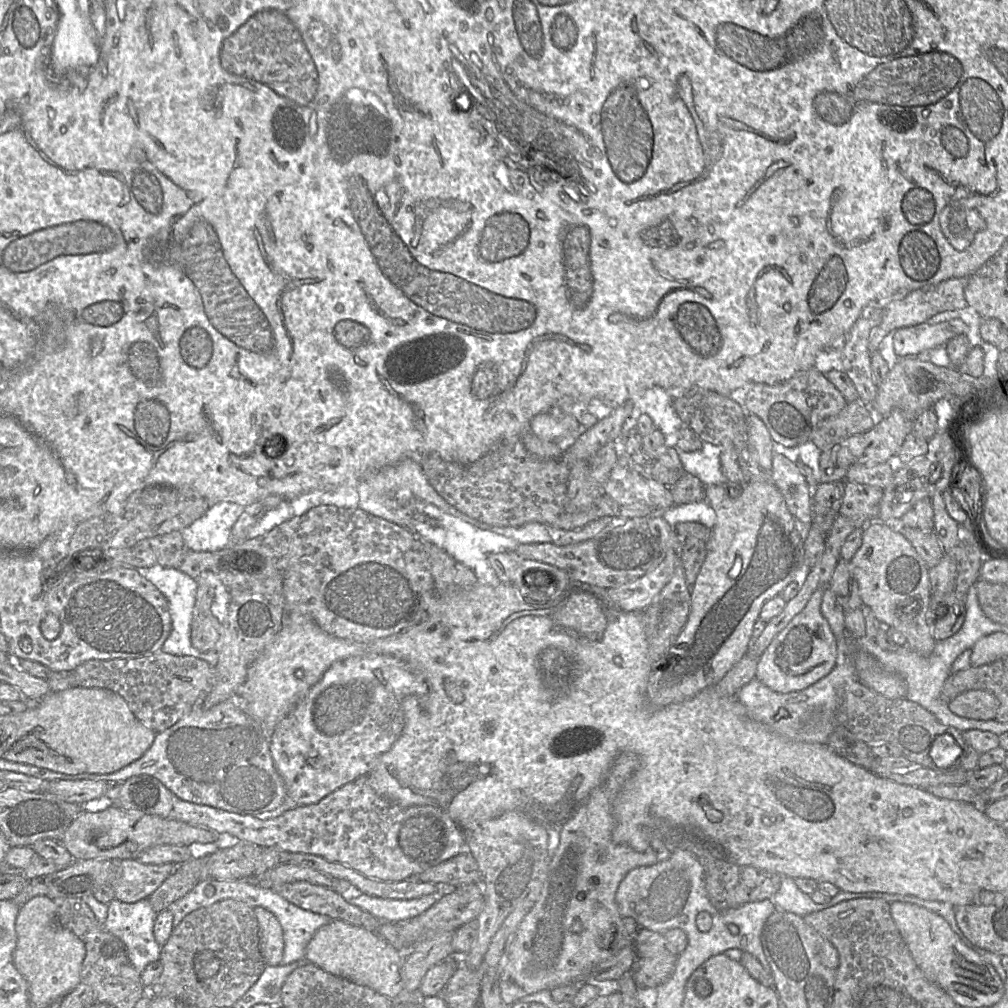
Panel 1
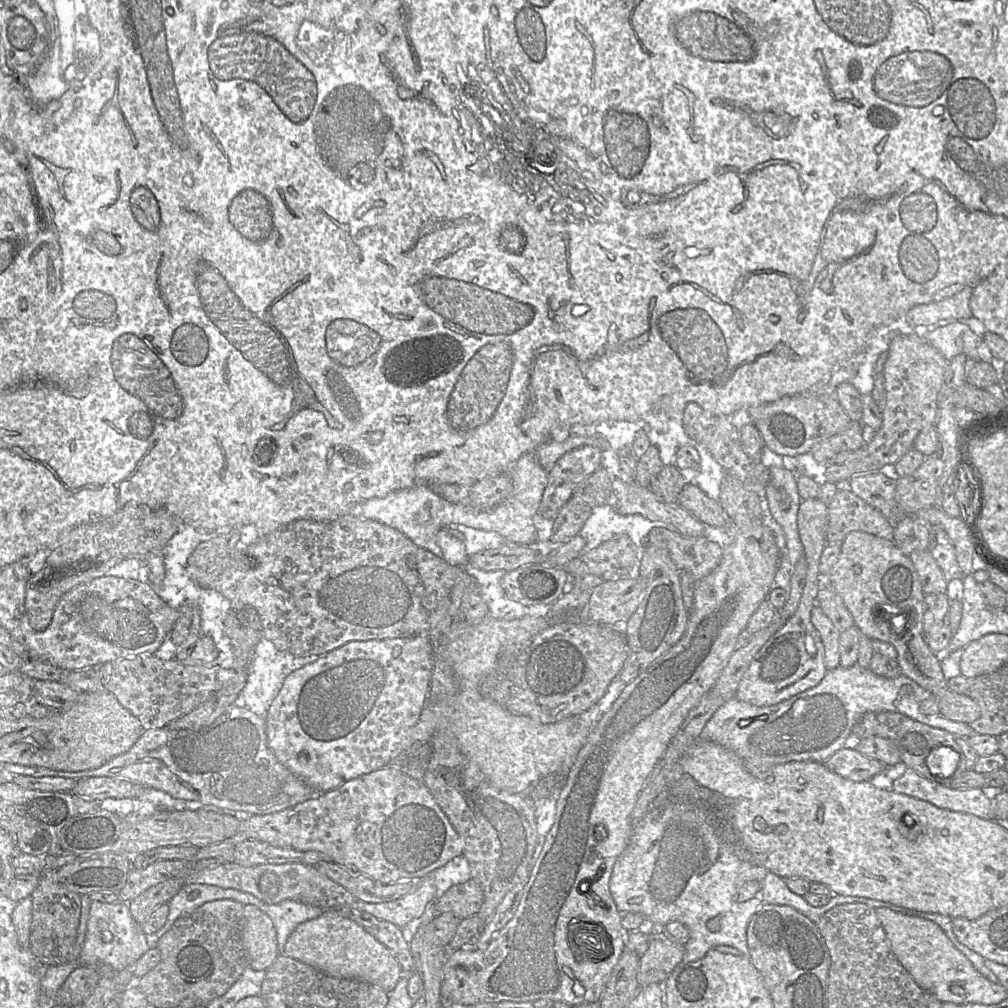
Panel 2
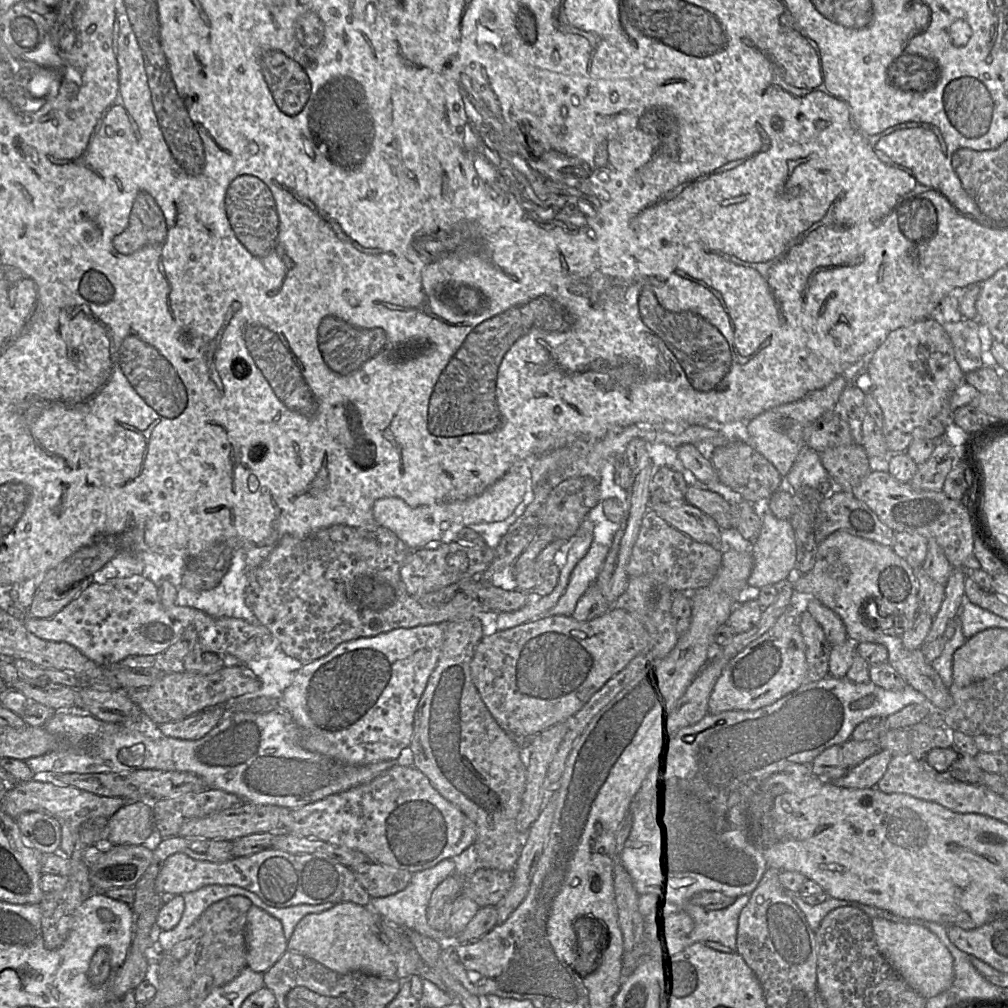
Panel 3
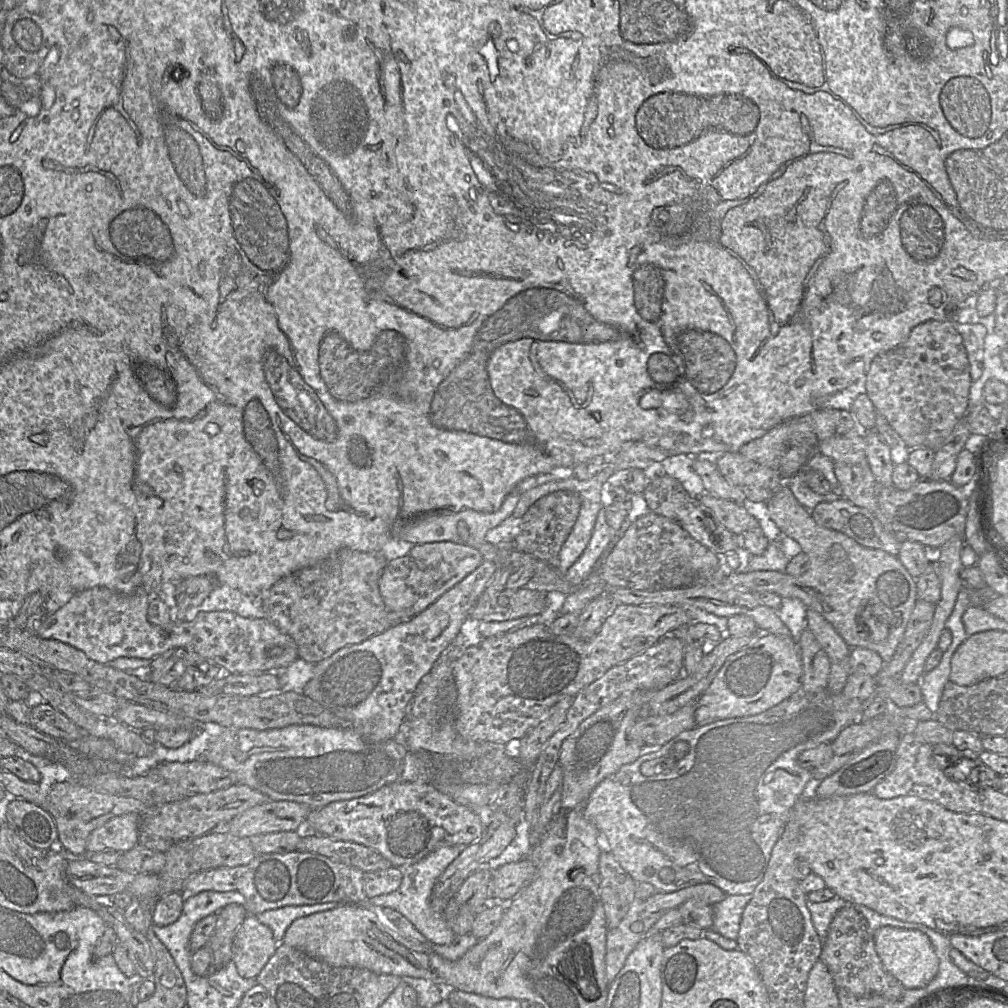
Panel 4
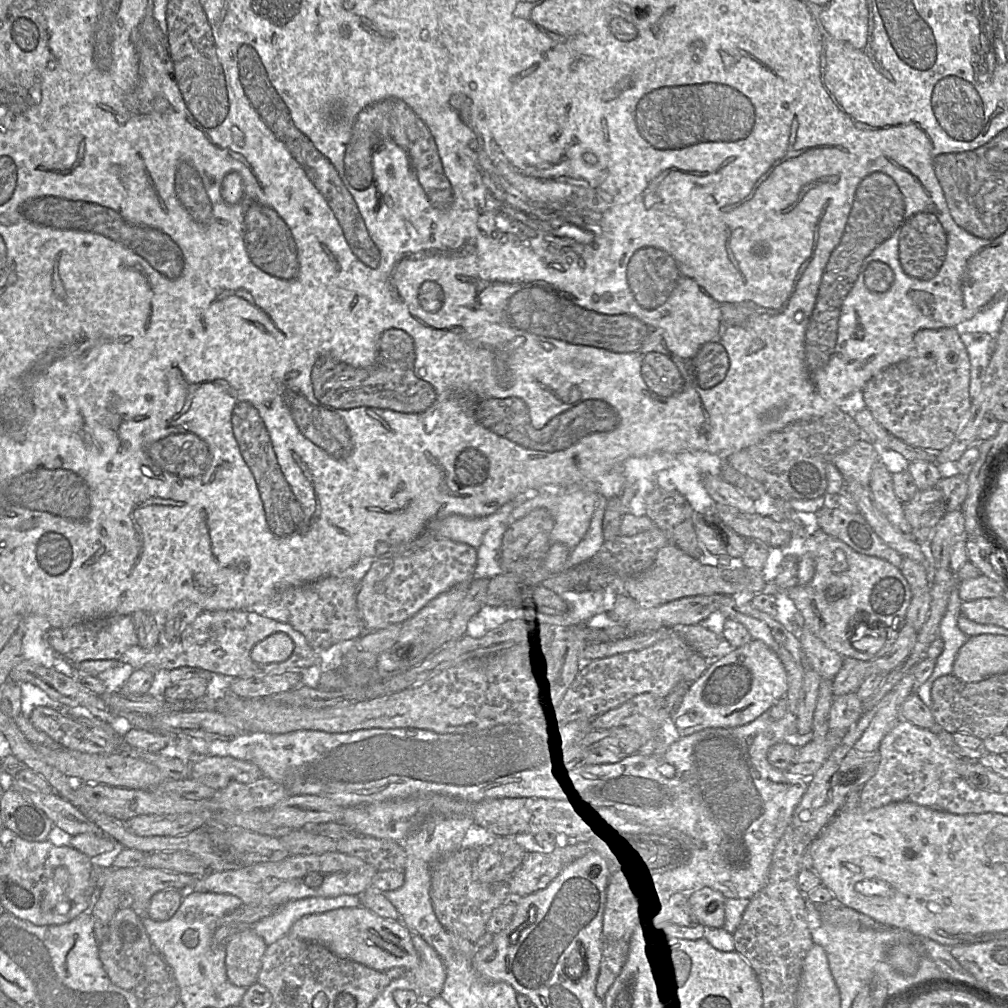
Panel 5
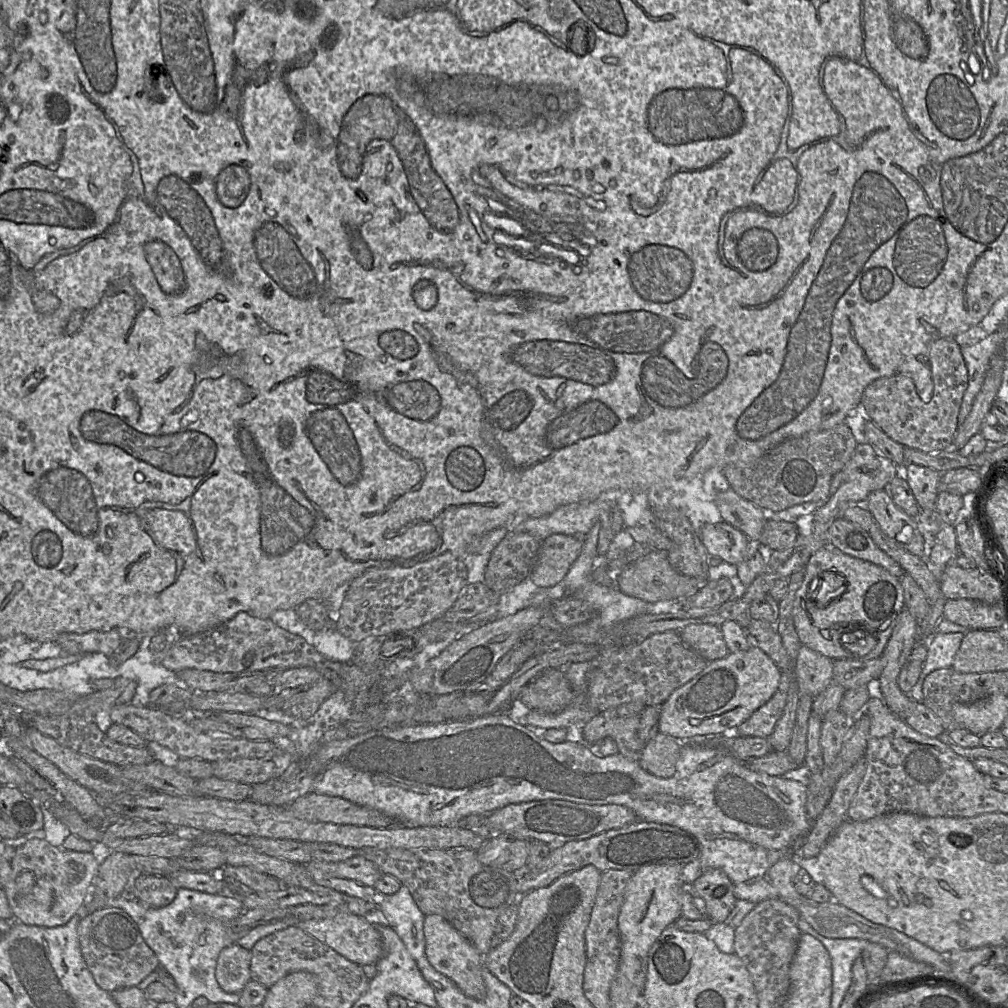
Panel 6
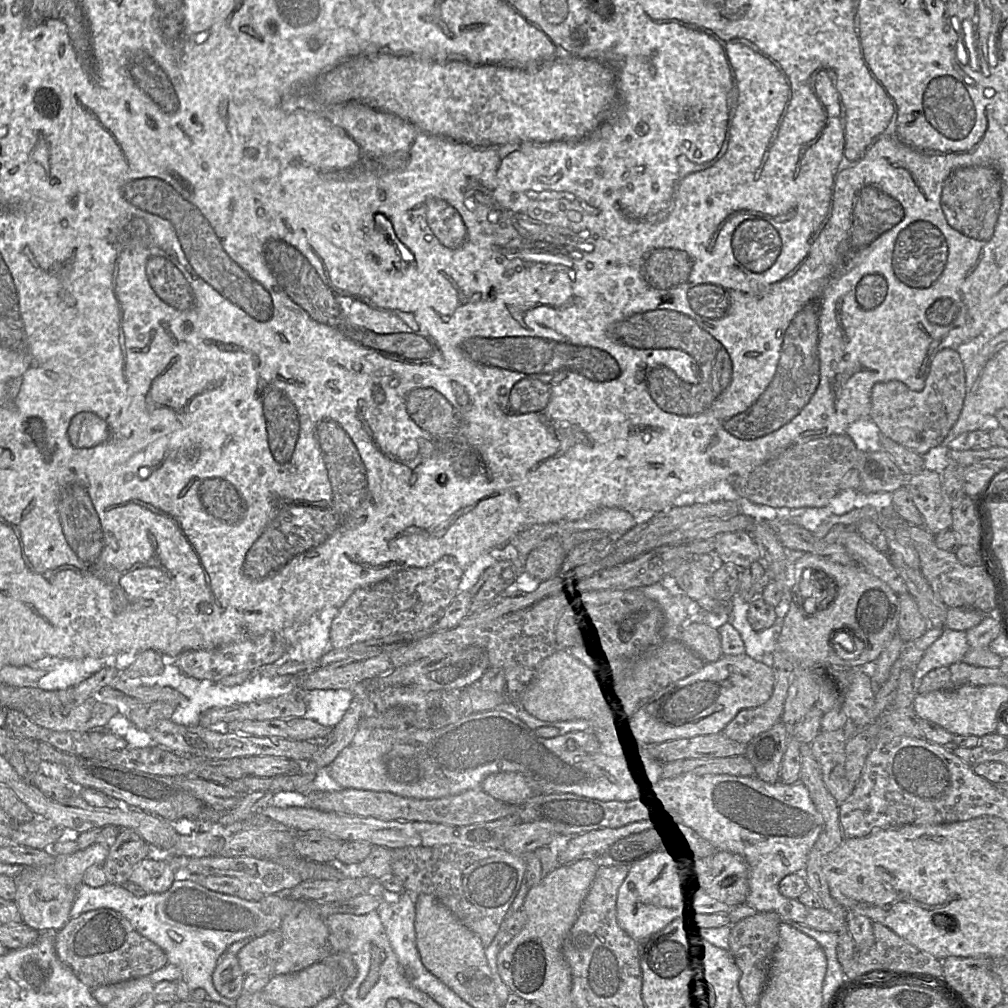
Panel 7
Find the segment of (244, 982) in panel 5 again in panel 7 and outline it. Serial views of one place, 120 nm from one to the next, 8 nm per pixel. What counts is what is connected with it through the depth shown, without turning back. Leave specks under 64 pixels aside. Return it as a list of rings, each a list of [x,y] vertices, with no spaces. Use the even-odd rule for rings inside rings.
[[[225,954],[213,971],[212,982],[221,996],[235,1000],[243,992],[245,976],[237,956]]]

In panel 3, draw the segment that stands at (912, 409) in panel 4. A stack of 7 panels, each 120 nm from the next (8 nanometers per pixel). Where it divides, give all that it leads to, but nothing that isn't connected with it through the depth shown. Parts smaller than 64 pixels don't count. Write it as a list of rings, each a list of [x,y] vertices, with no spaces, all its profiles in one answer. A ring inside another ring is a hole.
[[[926,319],[891,332],[873,353],[866,372],[872,382],[870,393],[883,412],[883,436],[890,455],[906,452],[914,439],[944,438],[946,427],[954,420],[951,399],[965,374],[955,359],[952,341],[939,322]]]

